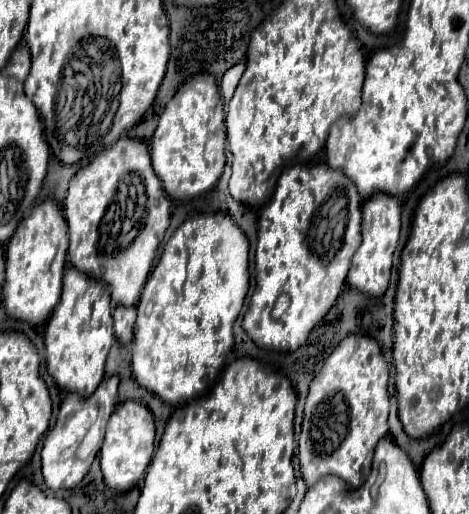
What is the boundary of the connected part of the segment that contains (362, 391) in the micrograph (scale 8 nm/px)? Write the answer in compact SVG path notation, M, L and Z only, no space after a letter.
M351 334L329 354L321 372L313 378L309 396L305 402L303 430L299 434L299 464L307 486L313 486L323 476L337 476L347 484L347 490L357 490L371 472L373 448L387 436L389 416L389 392L387 392L389 368L379 344L363 334Z

